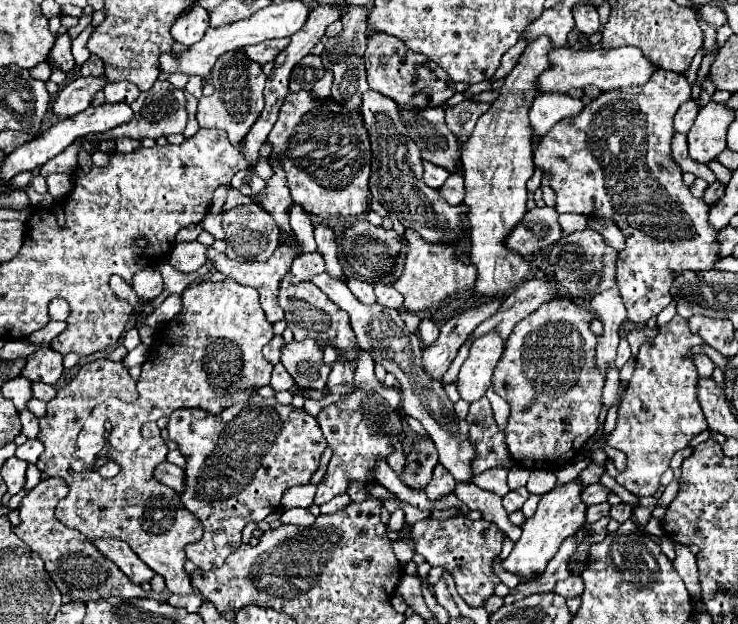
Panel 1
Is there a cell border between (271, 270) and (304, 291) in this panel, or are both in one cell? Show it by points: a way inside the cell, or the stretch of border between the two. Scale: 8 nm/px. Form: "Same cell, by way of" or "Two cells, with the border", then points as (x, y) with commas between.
Two cells, with the border (285, 319), (284, 309), (279, 305), (278, 292), (281, 279), (284, 277), (284, 274), (286, 274), (288, 270), (291, 270)

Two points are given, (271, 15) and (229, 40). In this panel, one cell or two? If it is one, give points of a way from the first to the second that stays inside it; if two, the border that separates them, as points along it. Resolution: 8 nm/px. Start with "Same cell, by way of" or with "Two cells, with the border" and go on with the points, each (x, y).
Same cell, by way of (249, 29)

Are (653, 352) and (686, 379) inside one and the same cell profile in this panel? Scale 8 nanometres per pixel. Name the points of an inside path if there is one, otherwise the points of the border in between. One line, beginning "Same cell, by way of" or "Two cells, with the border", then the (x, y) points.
Same cell, by way of (677, 376)

